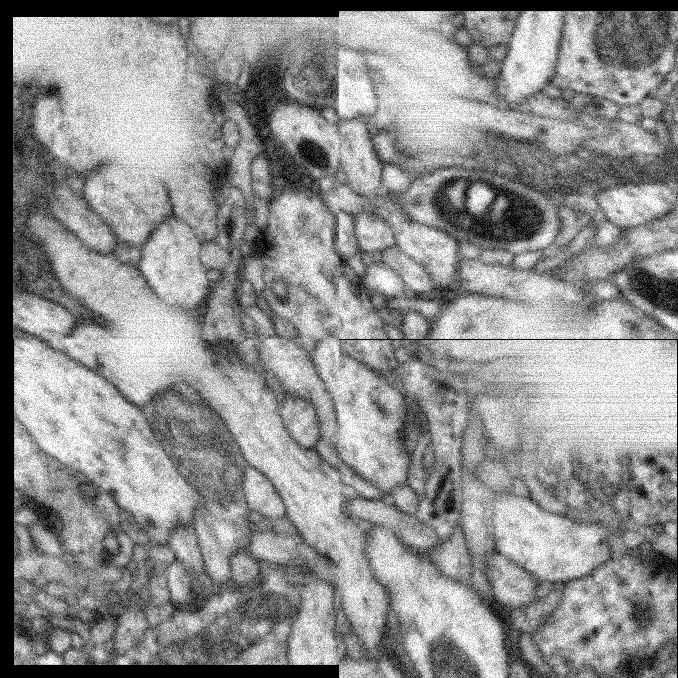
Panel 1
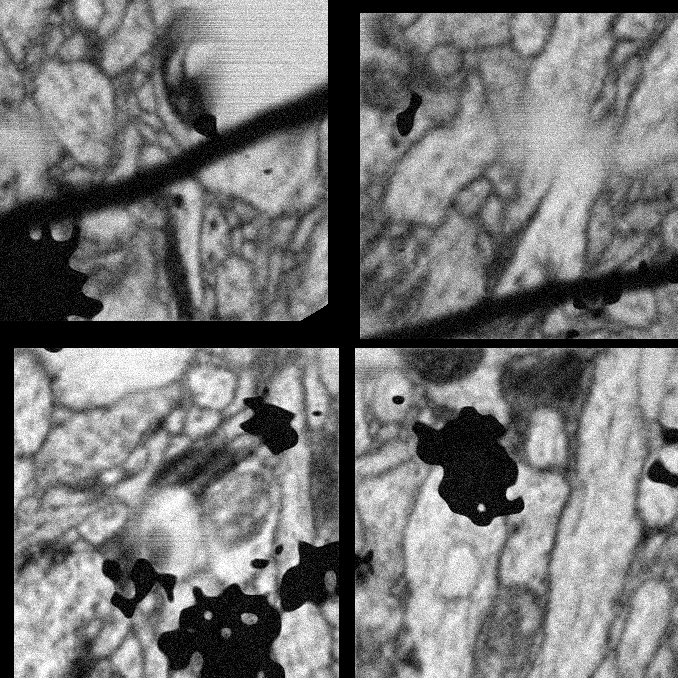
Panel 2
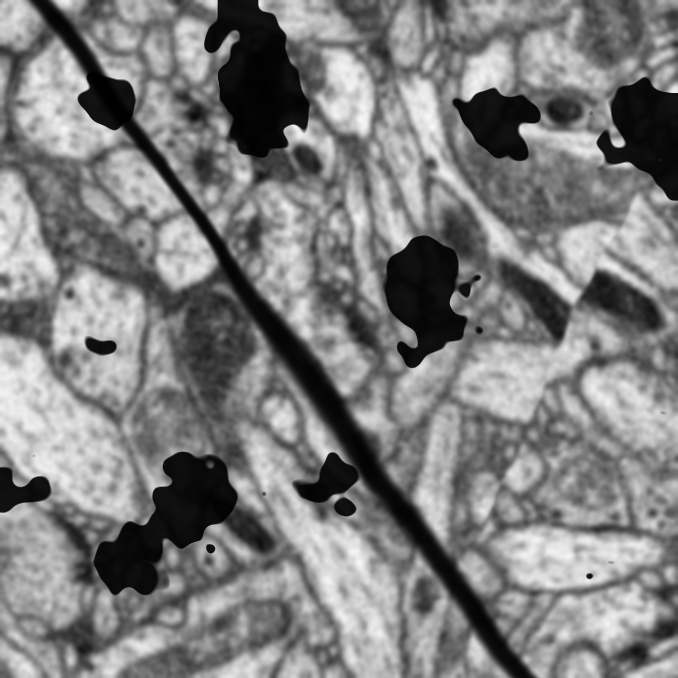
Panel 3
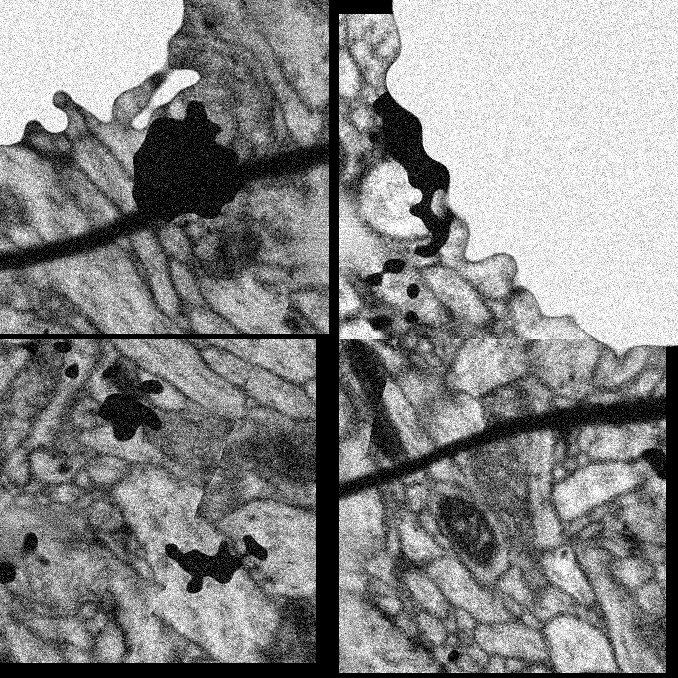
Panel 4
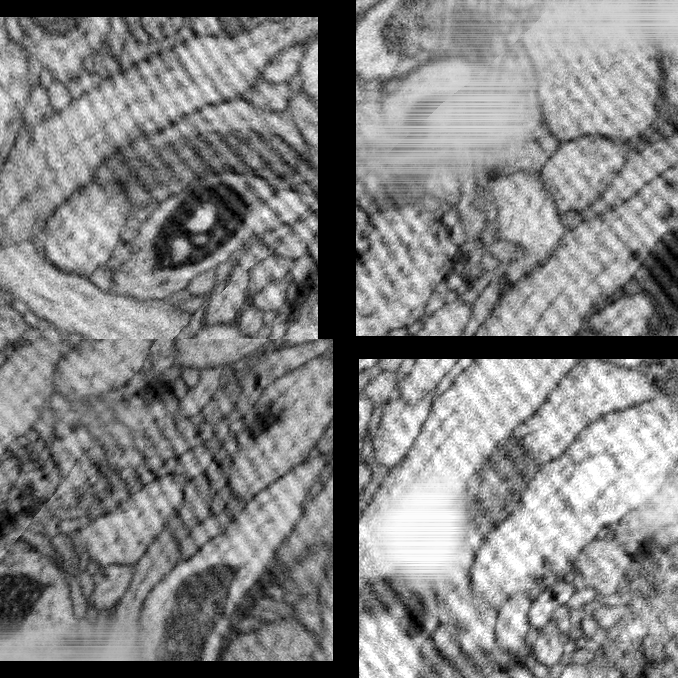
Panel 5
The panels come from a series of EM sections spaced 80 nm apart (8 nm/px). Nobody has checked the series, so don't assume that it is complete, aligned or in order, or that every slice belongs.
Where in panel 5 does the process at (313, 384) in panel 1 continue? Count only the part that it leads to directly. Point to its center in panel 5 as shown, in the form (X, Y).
(442, 328)

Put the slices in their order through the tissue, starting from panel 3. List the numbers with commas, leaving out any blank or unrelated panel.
3, 4, 1, 2, 5

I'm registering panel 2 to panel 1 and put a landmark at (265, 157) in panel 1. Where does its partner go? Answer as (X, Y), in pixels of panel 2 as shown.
(128, 513)

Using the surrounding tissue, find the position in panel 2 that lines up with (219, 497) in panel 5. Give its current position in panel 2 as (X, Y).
(626, 211)

